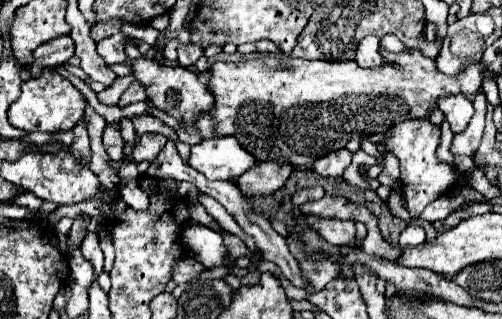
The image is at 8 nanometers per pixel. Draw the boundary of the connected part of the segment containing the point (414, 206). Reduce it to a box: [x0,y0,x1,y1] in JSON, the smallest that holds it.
[385,120,457,216]

